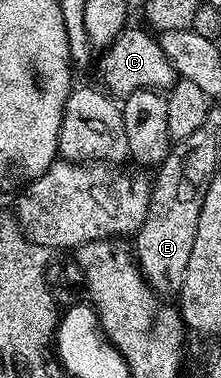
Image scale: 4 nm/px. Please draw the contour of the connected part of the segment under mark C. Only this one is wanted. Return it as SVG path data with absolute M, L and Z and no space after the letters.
M125 26L120 36L103 48L99 80L103 90L120 101L135 91L168 93L178 80L174 65L170 65L170 57L162 53L162 45L155 34L149 33L143 26L132 26Z

